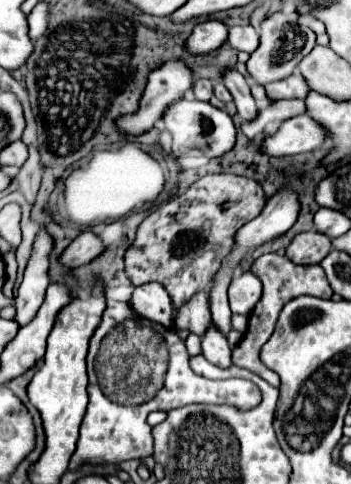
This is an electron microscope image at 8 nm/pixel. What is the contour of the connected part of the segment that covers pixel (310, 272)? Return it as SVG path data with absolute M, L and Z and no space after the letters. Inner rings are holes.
M277 253L261 255L259 259L255 259L253 265L251 265L251 271L253 271L253 275L257 275L261 279L261 283L263 283L263 295L257 301L253 313L249 315L249 327L247 327L247 331L243 335L243 341L233 349L231 359L233 359L233 365L245 367L245 369L257 373L259 377L263 377L265 381L269 381L271 385L279 387L279 377L273 371L269 371L269 369L265 369L261 365L261 361L259 361L259 349L271 337L281 307L287 301L291 301L293 297L299 297L299 295L313 295L313 297L321 297L321 299L331 299L333 291L331 291L331 287L327 283L325 271L323 271L323 267L320 264L307 266L295 265L287 257L281 257Z

